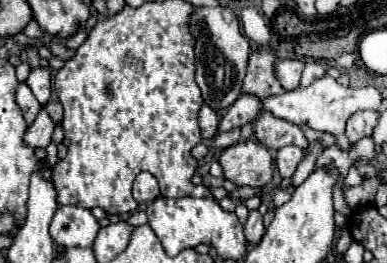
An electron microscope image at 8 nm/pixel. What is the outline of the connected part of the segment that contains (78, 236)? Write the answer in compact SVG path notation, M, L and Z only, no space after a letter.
M77 205L59 207L51 221L51 237L61 247L91 247L99 223L89 209Z

